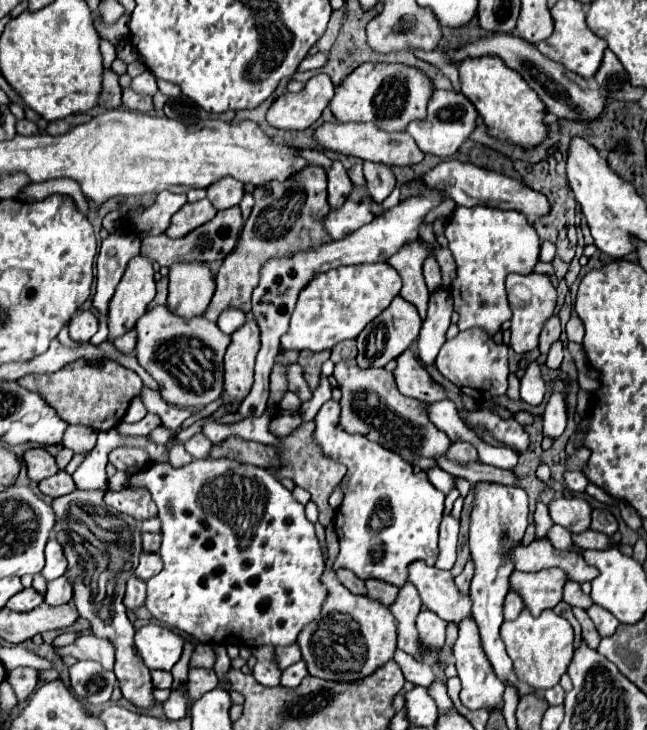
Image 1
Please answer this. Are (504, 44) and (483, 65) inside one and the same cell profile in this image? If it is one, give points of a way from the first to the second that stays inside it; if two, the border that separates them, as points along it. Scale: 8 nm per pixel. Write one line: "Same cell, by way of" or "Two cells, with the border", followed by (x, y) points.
Two cells, with the border (457, 63), (460, 63), (467, 57), (483, 55), (501, 56), (502, 60), (510, 68), (519, 72), (528, 83), (528, 86), (535, 91)

